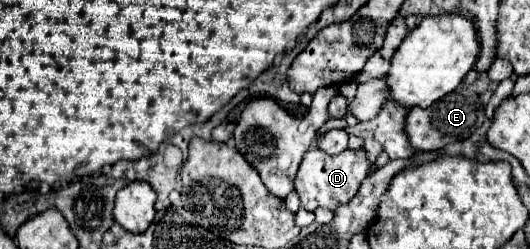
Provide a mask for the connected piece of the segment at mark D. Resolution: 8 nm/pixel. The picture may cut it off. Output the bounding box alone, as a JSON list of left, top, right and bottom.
[294,148,372,210]

